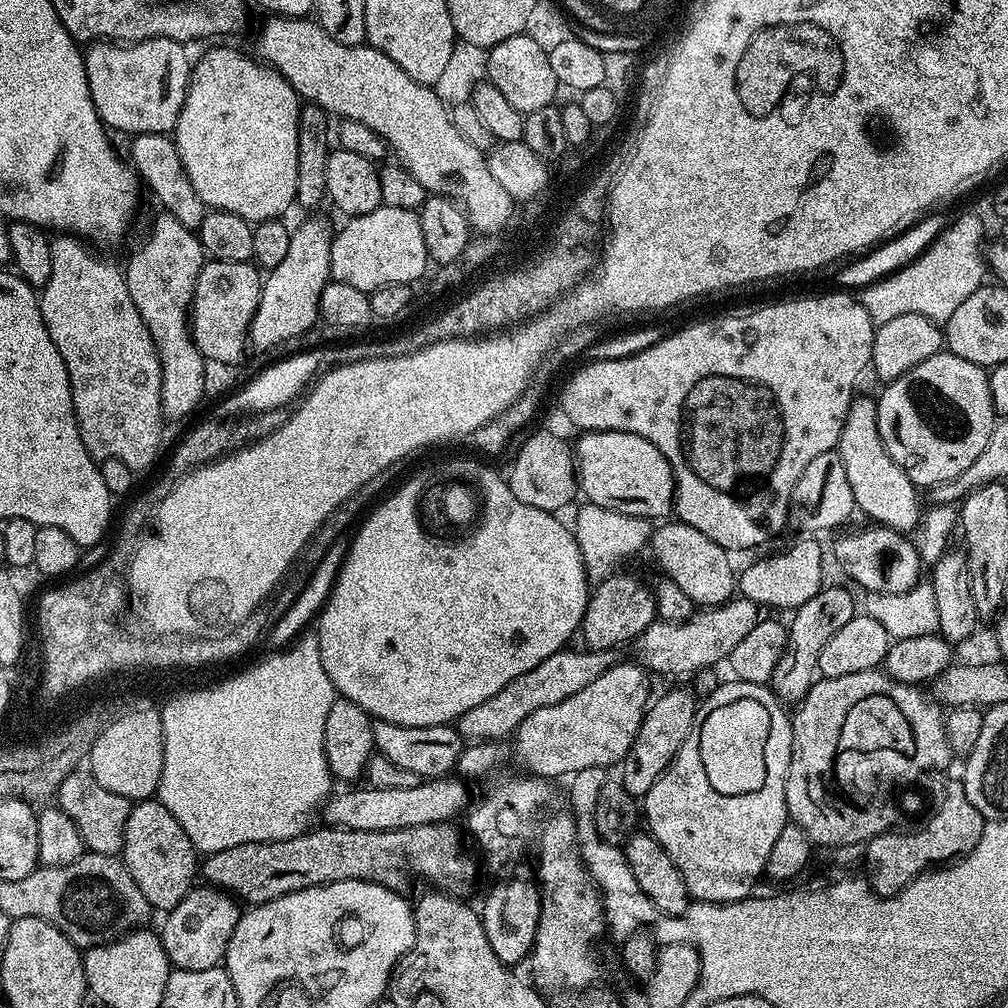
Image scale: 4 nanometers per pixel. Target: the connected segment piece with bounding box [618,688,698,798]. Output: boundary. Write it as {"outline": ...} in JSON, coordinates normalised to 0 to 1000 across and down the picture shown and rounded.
{"outline":[[[667,683],[644,697],[643,704],[633,720],[633,728],[613,762],[613,777],[627,791],[638,792],[645,780],[649,780],[649,776],[653,776],[653,772],[657,772],[657,768],[665,761],[681,728],[685,728],[691,701],[692,690],[690,694],[689,688],[683,683]]]}

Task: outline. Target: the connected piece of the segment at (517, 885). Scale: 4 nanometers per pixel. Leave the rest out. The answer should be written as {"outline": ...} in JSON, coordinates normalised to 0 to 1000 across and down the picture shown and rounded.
{"outline":[[[504,869],[501,873],[496,873],[489,879],[484,890],[480,893],[480,901],[475,902],[476,914],[482,923],[482,931],[486,935],[486,939],[490,941],[490,946],[498,955],[505,958],[513,958],[525,951],[528,939],[532,934],[532,924],[536,914],[536,879],[531,872],[523,873],[520,869]]]}

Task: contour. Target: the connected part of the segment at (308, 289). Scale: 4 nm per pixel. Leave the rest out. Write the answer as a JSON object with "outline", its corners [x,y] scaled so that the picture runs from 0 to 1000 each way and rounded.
{"outline":[[[302,218],[290,226],[288,245],[284,256],[261,275],[258,283],[256,308],[250,316],[248,341],[254,345],[270,345],[285,337],[302,333],[317,317],[317,293],[325,281],[327,248],[331,226],[321,218]]]}

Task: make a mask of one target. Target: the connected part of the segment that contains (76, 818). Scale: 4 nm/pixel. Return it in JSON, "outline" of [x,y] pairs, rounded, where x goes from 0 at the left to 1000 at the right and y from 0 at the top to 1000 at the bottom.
{"outline":[[[71,765],[61,776],[60,782],[54,789],[58,801],[70,812],[73,819],[77,819],[77,827],[86,844],[96,845],[102,849],[119,849],[123,844],[125,812],[129,812],[132,795],[121,792],[121,788],[105,784],[105,780],[101,780],[91,771],[90,765],[81,765]]]}

